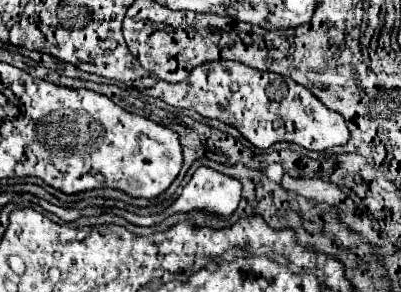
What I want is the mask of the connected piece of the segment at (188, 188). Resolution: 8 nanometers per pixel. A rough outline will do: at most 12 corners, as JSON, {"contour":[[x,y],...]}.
{"contour":[[200,166],[160,218],[200,210],[228,220],[240,182]]}

